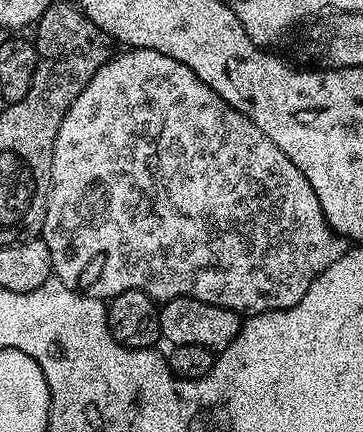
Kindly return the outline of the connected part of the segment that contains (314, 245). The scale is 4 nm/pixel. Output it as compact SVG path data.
M129 48L120 51L100 68L86 83L82 95L74 99L74 103L66 111L62 119L62 127L58 127L58 135L54 143L52 156L52 186L48 192L48 206L44 220L42 239L46 247L50 247L52 272L55 280L66 283L73 294L85 293L88 297L111 299L122 291L137 289L150 295L158 303L193 297L202 303L214 303L218 307L226 307L241 315L253 313L269 313L275 309L294 307L310 291L310 283L330 267L346 252L345 238L331 229L322 211L322 203L318 203L318 195L314 195L314 187L282 155L258 127L246 115L242 115L230 103L226 103L214 90L206 87L190 67L178 63L178 59L170 59L170 55L162 55L149 49Z

